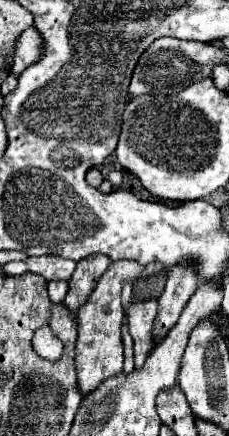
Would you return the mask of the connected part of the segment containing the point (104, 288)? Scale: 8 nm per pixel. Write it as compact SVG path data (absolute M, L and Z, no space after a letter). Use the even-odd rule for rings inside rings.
M118 260L110 264L110 268L104 272L100 278L96 290L88 298L88 302L76 312L78 316L78 342L76 342L76 368L78 368L78 386L82 394L92 392L98 388L100 382L106 378L122 372L122 362L124 362L124 348L122 348L122 338L120 338L120 326L124 318L120 294L124 282L134 282L138 274L144 272L144 266L134 262L134 260Z

